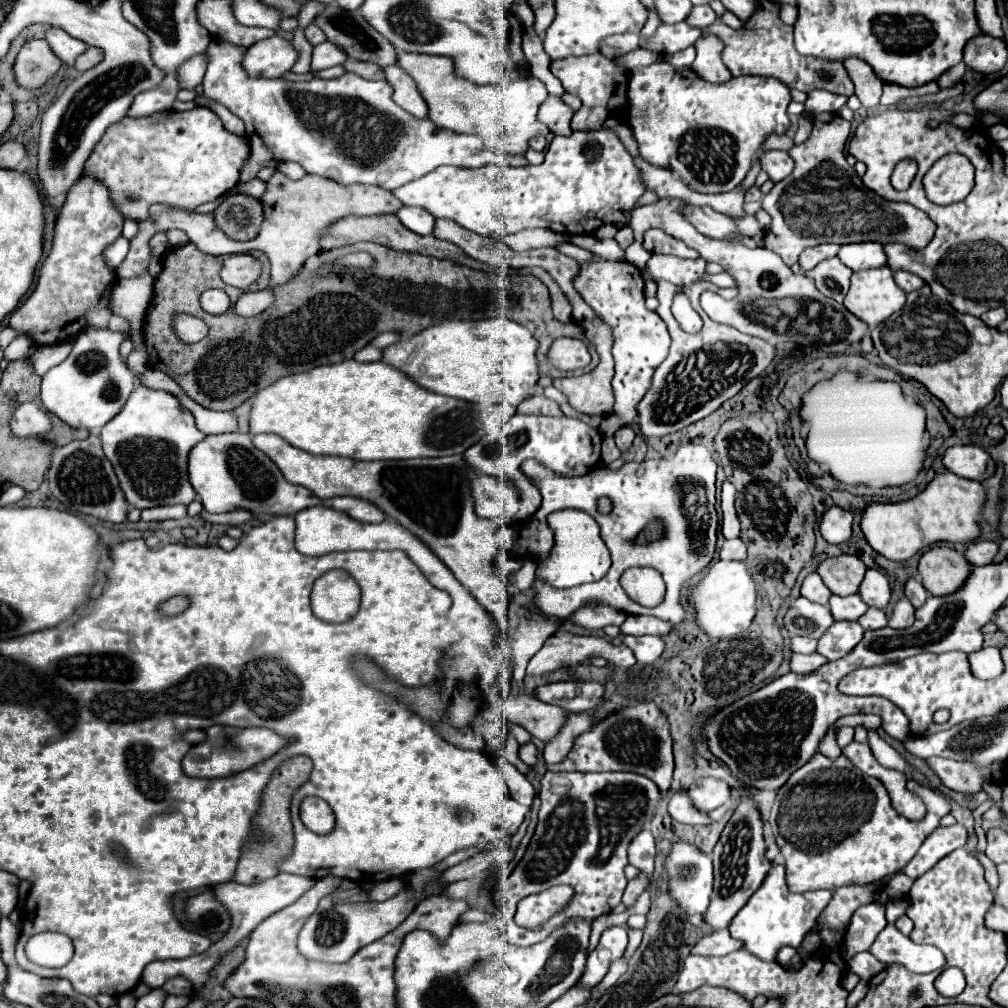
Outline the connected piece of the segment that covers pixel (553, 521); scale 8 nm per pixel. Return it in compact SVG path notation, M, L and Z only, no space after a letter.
M571 508L553 512L547 520L555 532L555 546L551 548L545 560L537 562L535 582L541 580L549 586L563 589L605 578L611 566L611 558L605 542L599 536L597 522L589 514Z

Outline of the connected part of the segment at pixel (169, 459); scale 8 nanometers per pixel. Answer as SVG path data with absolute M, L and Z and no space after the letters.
M137 386L121 412L101 430L103 452L115 468L127 502L133 508L191 504L195 490L189 482L187 460L195 444L205 436L195 428L195 418L179 400L161 390Z

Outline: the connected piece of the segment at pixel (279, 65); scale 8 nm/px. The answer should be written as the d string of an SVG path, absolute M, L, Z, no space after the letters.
M275 34L273 38L261 40L247 48L243 68L249 70L249 76L279 78L291 70L291 66L297 62L297 56L299 52L295 46Z

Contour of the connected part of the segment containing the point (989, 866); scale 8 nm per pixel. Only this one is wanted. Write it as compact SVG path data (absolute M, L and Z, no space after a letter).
M974 850L974 856L983 864L985 869L985 880L991 884L991 886L997 886L997 870L996 865L990 861L989 858L982 852Z

